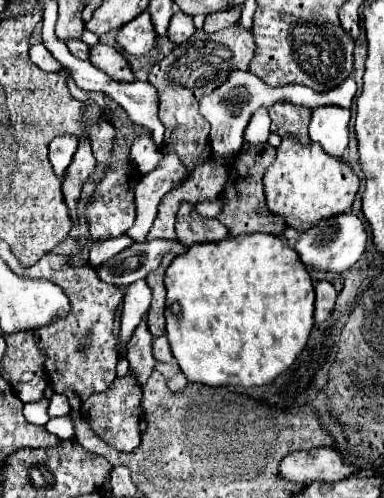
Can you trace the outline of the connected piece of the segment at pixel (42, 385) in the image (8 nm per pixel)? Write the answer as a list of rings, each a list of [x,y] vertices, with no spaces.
[[[39,372],[39,374],[35,374],[35,378],[33,378],[31,382],[17,384],[17,396],[19,396],[23,402],[35,402],[35,400],[41,400],[41,398],[43,398],[45,388],[47,388],[45,372]]]

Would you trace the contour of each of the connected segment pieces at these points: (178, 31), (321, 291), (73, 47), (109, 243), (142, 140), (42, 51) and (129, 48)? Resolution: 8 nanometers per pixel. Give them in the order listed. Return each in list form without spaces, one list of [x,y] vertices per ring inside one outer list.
[[[177,12],[173,18],[171,18],[171,24],[169,24],[169,40],[179,46],[181,42],[185,42],[191,34],[195,32],[195,26],[193,26],[193,20],[191,16],[183,14],[183,12]]]
[[[317,282],[315,284],[315,322],[323,322],[329,314],[331,314],[331,310],[333,310],[333,306],[335,306],[335,298],[337,298],[337,292],[335,292],[335,288],[333,288],[333,284],[329,284],[329,282]]]
[[[65,40],[65,44],[73,56],[77,56],[81,60],[89,60],[89,46],[83,44],[81,40]]]
[[[117,236],[115,240],[95,240],[91,242],[91,248],[89,248],[89,262],[91,266],[99,266],[105,260],[113,258],[115,254],[123,252],[123,248],[127,246],[131,246],[129,236]]]
[[[141,134],[133,140],[133,146],[131,146],[131,162],[133,166],[141,172],[141,174],[147,174],[151,172],[159,160],[161,160],[163,154],[159,154],[159,148],[155,146],[153,138],[149,134]]]
[[[43,44],[31,46],[29,56],[45,72],[61,72],[61,70],[67,70],[67,68],[63,68],[63,64],[59,64],[59,60],[55,60],[51,56],[51,52],[47,52],[47,48],[43,48]]]
[[[143,12],[137,18],[133,18],[129,24],[125,24],[117,32],[115,40],[117,40],[117,44],[121,46],[121,50],[125,54],[131,54],[135,58],[145,56],[157,42],[149,14]]]

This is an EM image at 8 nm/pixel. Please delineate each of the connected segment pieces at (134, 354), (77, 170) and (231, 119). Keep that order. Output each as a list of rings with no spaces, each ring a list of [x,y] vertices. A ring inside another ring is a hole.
[[[141,320],[135,334],[127,342],[129,368],[131,368],[131,372],[135,372],[135,378],[141,386],[147,382],[147,378],[151,376],[151,372],[155,368],[155,358],[151,354],[151,344],[153,344],[153,336],[147,330],[147,322]]]
[[[79,140],[79,148],[63,180],[63,196],[73,224],[77,222],[77,202],[79,202],[81,188],[85,182],[89,182],[89,176],[93,174],[93,170],[95,170],[95,158],[93,158],[91,146],[87,140]]]
[[[235,70],[235,72],[231,72],[231,76],[227,78],[227,82],[223,86],[219,86],[213,94],[201,98],[201,114],[211,124],[209,140],[211,140],[213,156],[219,162],[233,162],[233,158],[239,154],[239,150],[243,146],[243,132],[245,132],[253,112],[261,106],[271,108],[275,102],[287,100],[291,104],[307,106],[307,108],[317,108],[317,106],[327,106],[327,104],[341,106],[341,108],[351,108],[355,92],[357,92],[357,86],[355,86],[355,80],[351,76],[343,84],[333,88],[331,92],[315,92],[315,90],[311,90],[307,86],[299,86],[299,84],[287,84],[287,86],[281,86],[281,88],[271,88],[263,80],[259,80],[255,74]]]

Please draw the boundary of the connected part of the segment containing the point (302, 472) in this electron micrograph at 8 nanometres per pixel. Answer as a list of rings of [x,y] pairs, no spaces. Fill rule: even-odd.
[[[311,448],[305,452],[291,452],[281,460],[279,476],[289,482],[339,482],[359,474],[355,464],[347,464],[343,452],[335,448]]]

